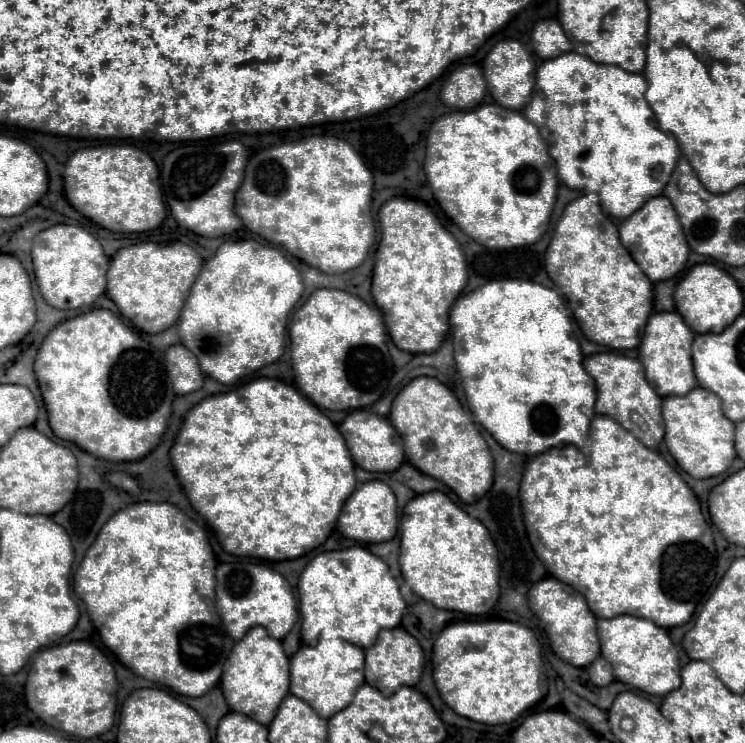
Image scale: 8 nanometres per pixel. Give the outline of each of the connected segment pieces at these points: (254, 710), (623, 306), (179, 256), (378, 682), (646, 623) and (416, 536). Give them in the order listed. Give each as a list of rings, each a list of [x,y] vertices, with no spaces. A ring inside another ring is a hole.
[[[252,627],[244,639],[240,639],[230,657],[224,662],[222,673],[222,693],[226,703],[232,711],[244,713],[252,719],[256,719],[262,725],[268,725],[282,699],[288,695],[290,685],[290,673],[288,673],[288,657],[284,655],[282,643],[278,639],[272,639],[264,627]]]
[[[588,193],[566,205],[566,209],[554,229],[554,237],[546,249],[544,265],[546,265],[548,277],[554,281],[554,285],[567,301],[566,303],[570,305],[580,329],[584,331],[584,335],[590,341],[612,347],[612,349],[638,347],[646,319],[652,313],[652,281],[640,271],[640,267],[628,255],[628,251],[624,251],[624,247],[618,239],[616,225],[600,209],[598,195]]]
[[[136,243],[118,249],[110,259],[108,297],[118,305],[120,313],[144,333],[162,333],[172,327],[188,297],[190,285],[200,273],[202,257],[184,243]]]
[[[402,627],[380,631],[376,643],[370,649],[366,649],[366,673],[364,673],[366,675],[366,683],[370,687],[376,687],[384,695],[392,695],[402,685],[414,687],[420,681],[422,669],[424,669],[422,647]]]
[[[618,615],[612,619],[598,619],[598,637],[602,657],[612,665],[614,677],[630,687],[646,691],[648,695],[666,695],[680,687],[678,651],[666,629],[650,619]]]
[[[428,491],[410,499],[402,511],[400,519],[400,571],[406,585],[430,601],[440,609],[460,611],[466,615],[484,615],[492,611],[496,605],[500,587],[498,587],[498,557],[496,545],[488,533],[488,529],[466,511],[462,511],[446,493]]]

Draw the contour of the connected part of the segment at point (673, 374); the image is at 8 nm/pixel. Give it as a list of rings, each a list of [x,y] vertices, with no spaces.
[[[672,311],[672,313],[654,313],[648,319],[648,327],[644,331],[644,339],[638,349],[638,359],[642,361],[646,369],[646,379],[652,383],[654,391],[660,397],[668,395],[686,395],[696,387],[696,377],[692,371],[692,347],[694,333],[692,329],[684,323],[682,315]]]

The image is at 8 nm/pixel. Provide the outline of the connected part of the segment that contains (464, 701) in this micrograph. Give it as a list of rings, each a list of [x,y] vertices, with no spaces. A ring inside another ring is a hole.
[[[504,619],[456,621],[446,625],[434,641],[432,675],[442,701],[450,709],[484,725],[516,721],[548,692],[536,635]]]

